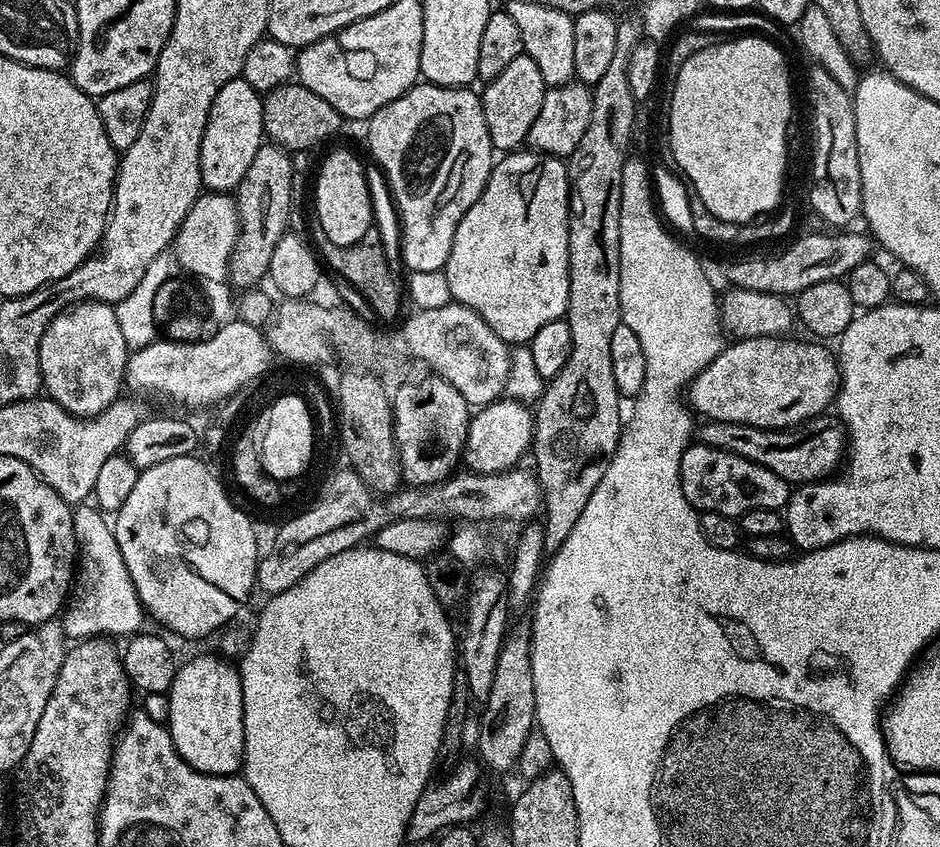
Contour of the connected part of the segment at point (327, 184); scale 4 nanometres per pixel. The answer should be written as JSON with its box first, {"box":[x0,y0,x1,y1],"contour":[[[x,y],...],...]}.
{"box":[316,152,373,246],"contour":[[[332,152],[320,164],[320,173],[316,176],[316,220],[324,231],[323,239],[334,246],[356,246],[367,232],[373,231],[372,206],[373,189],[366,182],[365,165],[352,152]]]}

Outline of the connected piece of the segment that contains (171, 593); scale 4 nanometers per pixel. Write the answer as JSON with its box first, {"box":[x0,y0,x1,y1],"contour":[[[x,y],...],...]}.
{"box":[114,455,258,636],"contour":[[[195,455],[179,456],[170,458],[166,462],[158,462],[154,466],[143,469],[137,475],[134,482],[134,490],[130,490],[130,498],[120,508],[114,516],[114,527],[116,530],[116,541],[118,550],[126,562],[126,570],[130,570],[130,578],[134,582],[137,594],[140,595],[140,603],[144,606],[144,611],[149,617],[161,620],[172,632],[177,632],[180,636],[206,636],[215,628],[223,629],[227,620],[232,620],[240,612],[240,603],[254,592],[256,582],[256,566],[258,555],[255,548],[253,517],[248,517],[238,505],[232,504],[230,497],[224,493],[224,488],[220,485],[220,480],[203,464],[196,460]]]}

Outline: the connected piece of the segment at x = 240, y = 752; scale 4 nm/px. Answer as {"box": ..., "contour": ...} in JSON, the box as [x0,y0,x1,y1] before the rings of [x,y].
{"box":[166,656,244,776],"contour":[[[196,656],[177,667],[172,687],[167,691],[169,716],[166,727],[178,754],[191,768],[208,776],[230,776],[239,773],[244,762],[244,699],[239,671],[233,665],[231,668],[227,659],[216,656]]]}

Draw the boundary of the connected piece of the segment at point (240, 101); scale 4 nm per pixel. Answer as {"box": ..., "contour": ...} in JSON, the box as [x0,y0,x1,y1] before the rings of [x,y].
{"box":[200,78,265,194],"contour":[[[243,78],[226,82],[210,106],[206,130],[202,134],[200,179],[203,187],[225,194],[239,188],[246,170],[250,170],[250,162],[254,162],[254,154],[258,154],[265,140],[264,101],[261,93],[256,92],[254,86],[250,86],[250,82]]]}

